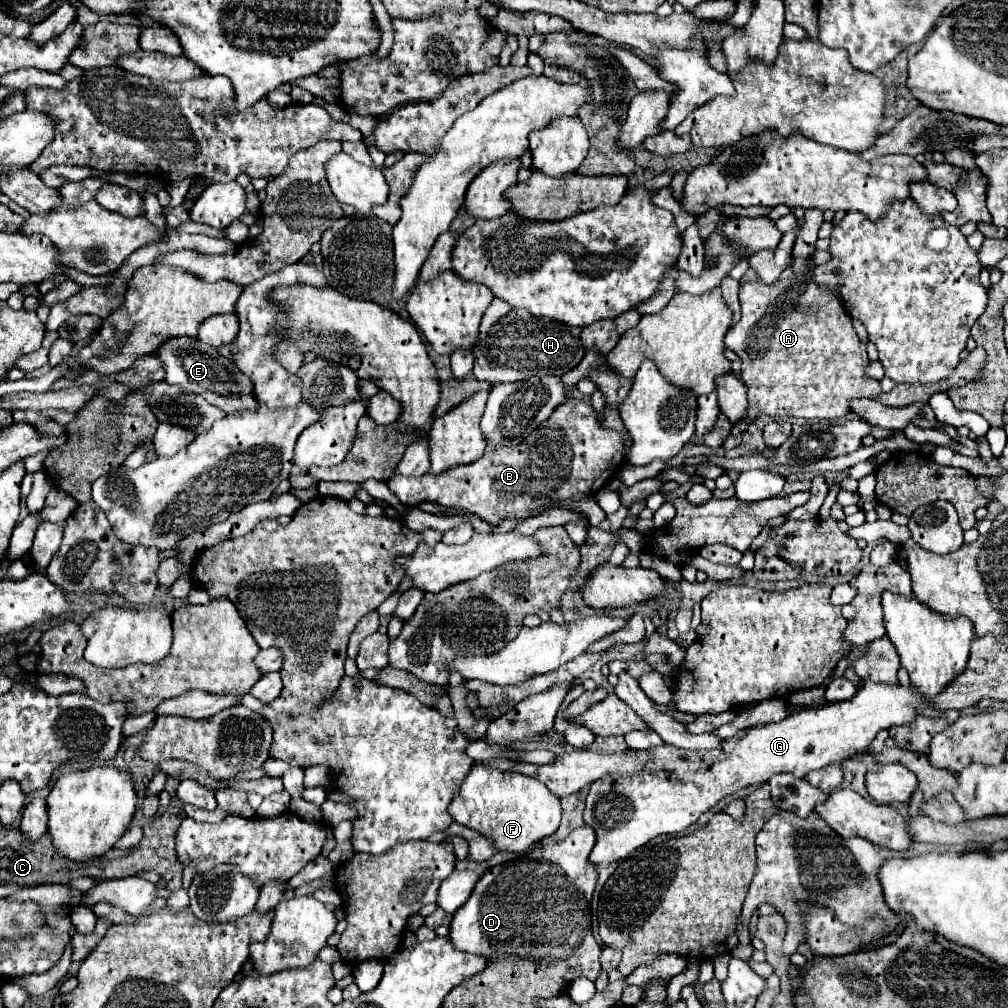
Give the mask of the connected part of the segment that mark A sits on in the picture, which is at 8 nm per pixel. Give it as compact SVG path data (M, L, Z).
M806 210L806 212L804 212L804 226L800 226L800 234L796 234L796 242L794 242L794 248L792 248L792 264L790 264L788 268L782 270L780 278L778 278L772 286L766 286L766 284L762 284L762 282L746 282L746 284L740 286L742 318L740 318L740 322L738 322L734 328L728 330L726 338L724 338L724 344L726 344L730 350L734 350L734 352L740 356L740 360L742 360L740 380L744 382L744 386L746 386L746 390L748 390L750 410L748 410L748 418L744 418L744 422L732 424L732 436L738 436L738 434L746 432L748 426L750 426L752 422L756 422L758 418L762 418L762 416L770 416L770 418L794 416L794 418L808 418L808 420L816 420L816 418L818 418L818 420L838 420L838 418L842 418L842 416L846 416L846 414L850 412L850 402L852 402L852 400L856 400L856 398L870 398L870 400L874 400L874 398L878 398L878 394L882 394L880 382L874 380L874 378L870 378L870 376L866 374L866 366L870 364L870 360L868 360L868 356L866 356L866 346L864 346L864 344L858 340L858 336L856 336L856 330L854 330L854 326L852 326L852 318L842 310L842 306L840 306L840 302L838 302L836 298L830 298L830 296L828 296L824 290L820 290L820 288L816 286L816 282L812 280L814 264L810 262L810 256L812 256L812 252L816 250L814 244L816 244L816 240L818 240L818 230L820 230L820 226L822 226L822 212L820 212L820 210Z

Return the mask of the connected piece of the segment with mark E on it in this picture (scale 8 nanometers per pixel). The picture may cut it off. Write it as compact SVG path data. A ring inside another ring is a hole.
M188 336L170 338L158 348L156 356L164 362L166 368L164 380L168 384L178 384L186 392L208 398L210 404L222 408L226 414L236 414L238 410L256 410L258 402L256 396L252 394L250 378L240 370L236 370L236 366L232 366L232 360L220 356L216 348L200 342L198 338L188 338Z

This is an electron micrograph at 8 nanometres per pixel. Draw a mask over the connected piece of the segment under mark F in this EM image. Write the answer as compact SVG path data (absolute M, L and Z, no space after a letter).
M474 764L454 794L448 814L454 822L484 834L498 852L526 852L534 842L552 836L560 824L560 800L538 780Z

